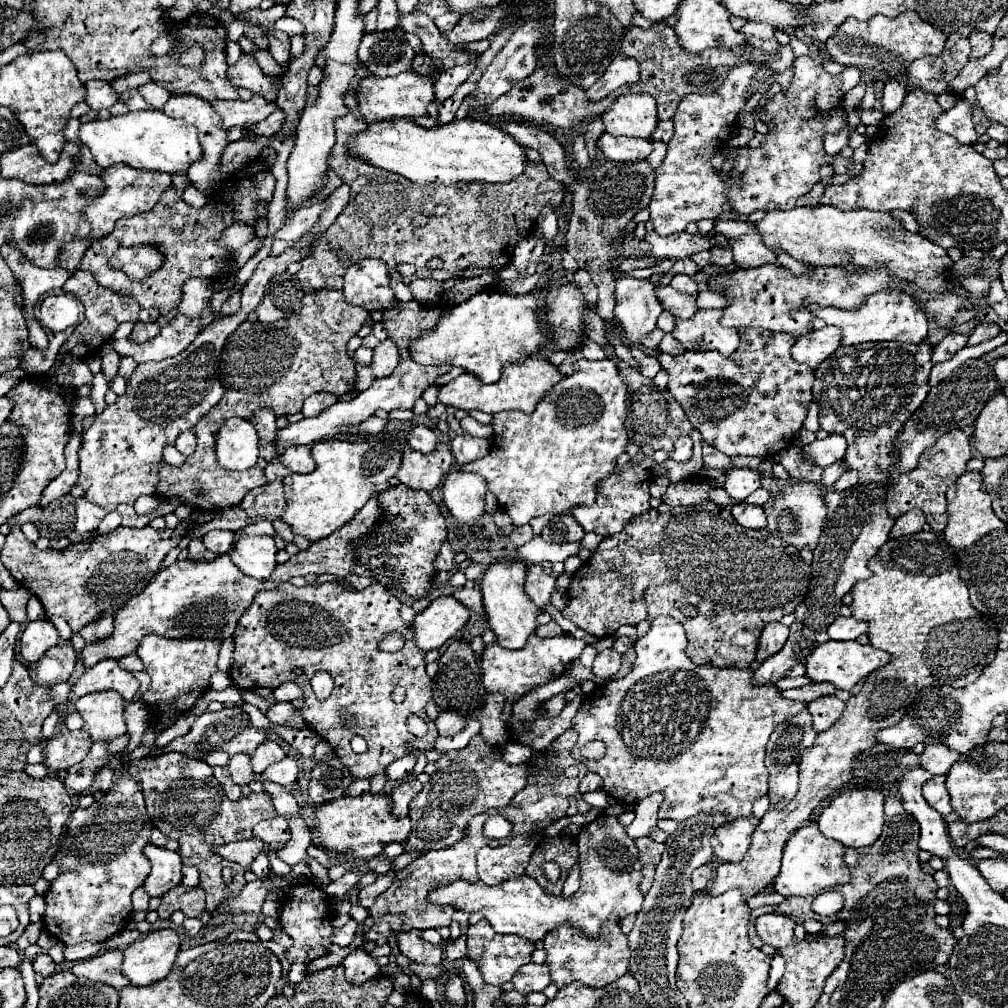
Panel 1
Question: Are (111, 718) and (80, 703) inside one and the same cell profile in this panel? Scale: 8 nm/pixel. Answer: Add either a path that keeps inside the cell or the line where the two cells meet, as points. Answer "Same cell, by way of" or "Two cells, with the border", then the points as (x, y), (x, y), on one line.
Same cell, by way of (99, 712)

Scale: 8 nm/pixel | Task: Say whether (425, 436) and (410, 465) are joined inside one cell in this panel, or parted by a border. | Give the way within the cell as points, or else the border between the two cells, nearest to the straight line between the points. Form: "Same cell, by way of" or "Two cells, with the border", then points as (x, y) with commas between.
Two cells, with the border (408, 447), (412, 448), (413, 450), (418, 450), (423, 454), (430, 454), (430, 451), (435, 450), (435, 448), (437, 447), (440, 438)

